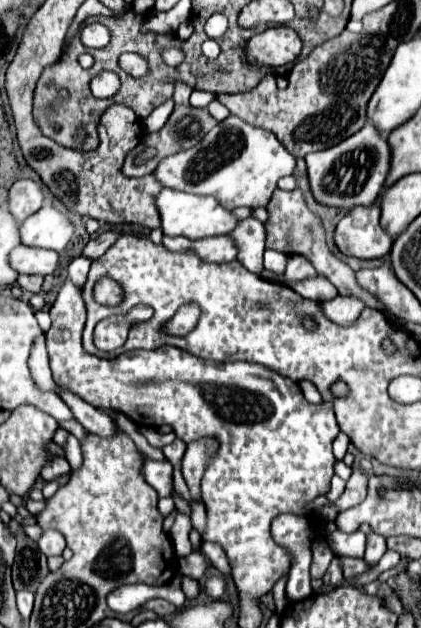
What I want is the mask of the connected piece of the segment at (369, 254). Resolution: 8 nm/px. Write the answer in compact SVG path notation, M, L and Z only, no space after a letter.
M377 205L351 209L337 223L333 239L343 255L357 259L385 257L393 245L393 239L379 225Z

